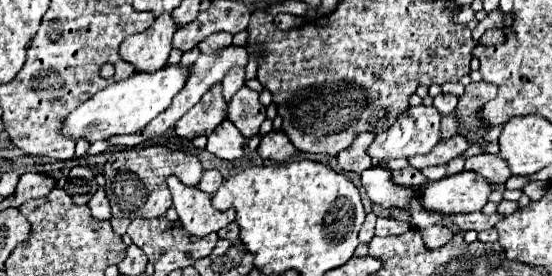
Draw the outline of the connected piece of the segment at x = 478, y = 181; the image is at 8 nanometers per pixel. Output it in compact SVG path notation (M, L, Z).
M472 171L430 181L420 191L424 207L440 213L472 213L480 211L492 193L490 181Z

